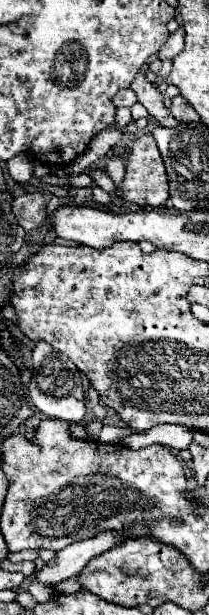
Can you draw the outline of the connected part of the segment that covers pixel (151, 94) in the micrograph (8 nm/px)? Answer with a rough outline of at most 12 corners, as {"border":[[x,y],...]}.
{"border":[[139,70],[131,90],[161,126],[179,122],[163,104],[163,94]]}

